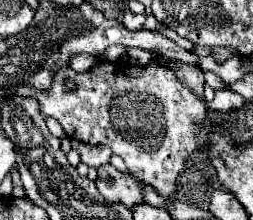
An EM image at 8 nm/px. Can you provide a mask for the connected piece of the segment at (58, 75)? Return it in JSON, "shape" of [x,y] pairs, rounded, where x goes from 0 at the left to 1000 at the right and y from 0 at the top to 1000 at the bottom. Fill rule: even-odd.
{"shape":[[[395,277],[372,305],[356,305],[332,332],[296,327],[277,300],[257,295],[213,323],[206,386],[182,414],[79,386],[63,395],[71,432],[103,441],[150,441],[166,459],[166,523],[213,532],[261,614],[277,632],[300,632],[316,650],[348,659],[427,659],[458,705],[474,705],[506,759],[506,786],[538,805],[545,823],[569,823],[577,841],[601,841],[632,895],[648,895],[664,923],[696,923],[696,814],[711,777],[727,768],[727,732],[743,705],[783,668],[775,605],[798,586],[814,541],[814,486],[806,468],[735,405],[696,332],[656,305],[625,295],[577,295],[538,305],[514,286],[435,286]],[[277,359],[308,386],[292,414],[253,405],[253,368]]]}

